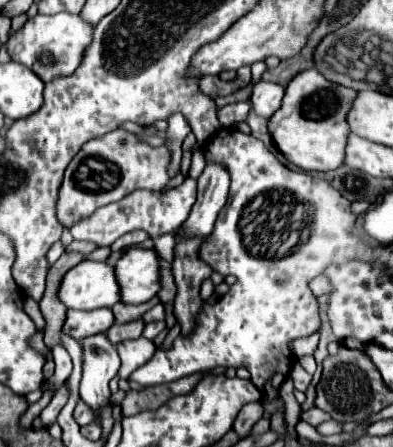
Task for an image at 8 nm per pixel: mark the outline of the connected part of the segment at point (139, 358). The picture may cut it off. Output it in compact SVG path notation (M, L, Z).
M137 338L137 340L127 340L117 344L119 350L119 358L121 358L121 368L119 368L119 376L121 378L129 378L131 372L135 372L139 366L143 366L153 354L155 354L155 344L153 340L147 338Z

